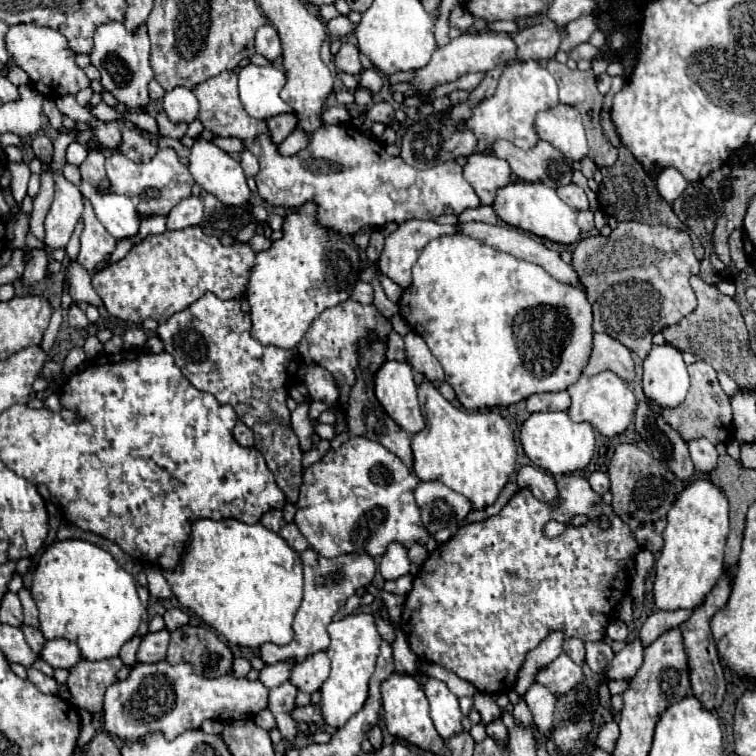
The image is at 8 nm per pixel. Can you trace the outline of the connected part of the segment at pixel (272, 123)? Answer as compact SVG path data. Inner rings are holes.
M281 113L281 115L267 119L267 127L269 127L271 141L279 145L297 127L297 117L293 113Z

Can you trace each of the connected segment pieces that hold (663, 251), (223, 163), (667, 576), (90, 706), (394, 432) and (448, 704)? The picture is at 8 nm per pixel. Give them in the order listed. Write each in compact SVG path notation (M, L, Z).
M637 221L619 223L609 237L597 235L583 239L573 251L573 267L581 283L585 285L589 303L593 305L593 317L595 317L593 331L607 333L613 339L621 341L639 359L645 359L647 353L651 351L651 337L655 333L687 317L697 307L697 299L689 285L689 277L699 273L699 259L695 257L691 249L691 239L685 231L675 231L663 225L651 227L647 223L637 223Z
M197 137L195 143L189 147L189 163L187 163L187 167L189 167L189 173L193 175L195 183L201 185L207 193L215 195L219 201L223 201L227 205L249 207L249 203L247 203L249 187L247 187L247 181L245 181L245 175L243 175L243 169L239 165L239 161L229 157L229 153L219 149L213 141Z
M699 477L685 485L667 513L665 545L655 563L655 605L663 611L695 609L723 573L723 551L729 533L729 501L723 487Z
M119 657L103 659L103 661L79 661L75 669L69 671L69 691L73 699L81 699L81 709L89 713L103 711L103 693L115 683L115 673L123 667Z
M373 341L371 345L365 345L361 347L361 363L359 367L355 369L357 373L357 381L355 381L355 387L351 389L351 395L349 395L349 411L347 411L347 421L349 421L349 429L341 435L341 439L345 441L349 435L361 435L361 437L367 437L371 441L377 441L381 443L385 449L389 449L391 453L395 453L405 465L407 469L413 471L413 451L411 451L411 435L407 431L403 431L387 413L385 409L381 407L381 403L375 399L375 391L373 391L373 377L377 373L377 369L383 365L385 361L385 351L387 351L387 345L381 343L381 341Z
M419 675L417 681L429 701L429 713L437 733L443 739L449 739L451 735L463 731L459 699L449 691L449 687L443 681L437 681L435 677L427 675Z

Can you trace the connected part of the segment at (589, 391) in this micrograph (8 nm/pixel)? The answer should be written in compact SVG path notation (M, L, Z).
M603 371L593 377L581 375L577 383L567 387L567 393L571 395L571 407L567 411L569 417L577 423L581 423L581 421L591 423L605 437L615 437L615 435L623 433L627 429L627 425L633 421L633 413L637 407L635 395L627 387L627 383L611 371Z

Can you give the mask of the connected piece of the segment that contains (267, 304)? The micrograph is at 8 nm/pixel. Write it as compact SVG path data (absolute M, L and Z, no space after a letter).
M307 201L303 207L291 209L283 221L283 237L269 249L259 251L251 267L247 287L253 321L251 335L261 343L295 349L319 313L351 299L363 269L359 249L317 221L315 203Z

